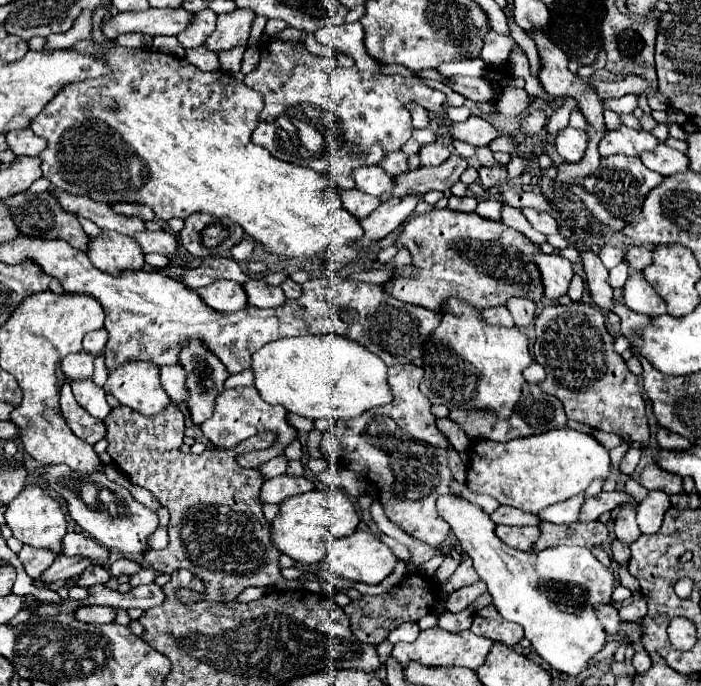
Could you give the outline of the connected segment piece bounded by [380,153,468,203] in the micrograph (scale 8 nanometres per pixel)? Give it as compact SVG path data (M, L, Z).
M452 153L450 159L438 167L418 167L418 169L412 169L410 173L396 175L394 189L390 193L382 195L380 201L384 203L384 201L390 201L394 197L404 197L404 195L422 197L430 189L446 191L452 187L452 183L456 183L460 179L460 175L464 173L466 167L468 167L468 163L460 155Z

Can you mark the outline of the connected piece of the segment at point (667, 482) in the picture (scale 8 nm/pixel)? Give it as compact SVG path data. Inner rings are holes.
M646 465L640 471L640 485L648 491L664 491L668 495L682 493L682 477L672 477L670 473L662 473L656 465Z

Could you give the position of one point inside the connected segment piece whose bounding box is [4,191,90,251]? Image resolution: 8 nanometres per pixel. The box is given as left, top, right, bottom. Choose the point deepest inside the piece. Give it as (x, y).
(38, 215)

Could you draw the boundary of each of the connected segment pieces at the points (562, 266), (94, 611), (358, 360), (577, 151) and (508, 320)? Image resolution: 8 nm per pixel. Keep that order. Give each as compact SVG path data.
M536 253L534 263L542 277L544 297L556 299L560 295L566 295L570 279L574 275L572 263L560 255L544 255L544 253Z
M82 607L74 613L74 619L76 621L82 621L82 623L112 623L116 617L116 607Z
M304 335L284 337L264 345L252 357L254 387L270 405L282 405L290 413L308 419L346 419L358 417L372 407L390 401L386 383L388 367L384 361L340 335Z
M566 127L564 131L560 131L554 139L554 147L558 151L558 155L568 161L568 163L576 163L584 157L584 149L586 149L586 133L582 129L574 129L574 127Z
M490 307L484 309L484 319L490 325L500 325L500 327L514 327L514 319L510 317L510 311L502 309L502 307Z

